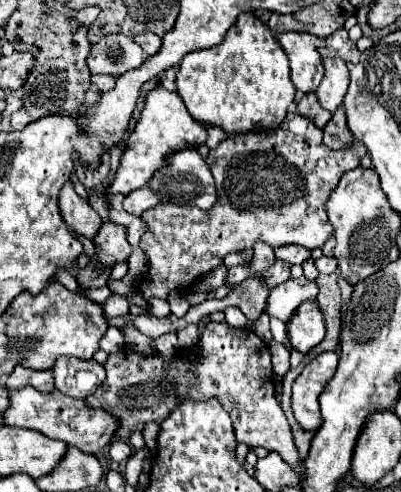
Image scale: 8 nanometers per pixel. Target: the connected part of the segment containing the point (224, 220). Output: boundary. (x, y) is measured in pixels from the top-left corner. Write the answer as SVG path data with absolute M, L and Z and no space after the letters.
M297 112L287 114L283 126L275 130L275 138L259 138L259 134L247 134L247 138L225 138L223 142L219 142L217 148L209 150L205 158L213 172L217 194L219 194L219 202L211 210L159 202L151 210L143 212L141 220L147 224L147 230L141 236L139 246L147 254L149 270L143 282L137 286L137 290L141 292L145 302L149 302L151 298L167 300L167 296L173 290L189 292L199 278L219 268L227 254L253 248L255 242L265 242L273 250L287 244L299 244L309 250L323 248L325 240L333 236L325 212L325 202L329 200L331 192L337 188L341 176L347 170L359 166L359 160L365 152L367 152L365 146L357 140L353 140L353 144L341 150L327 148L323 144L323 130Z

